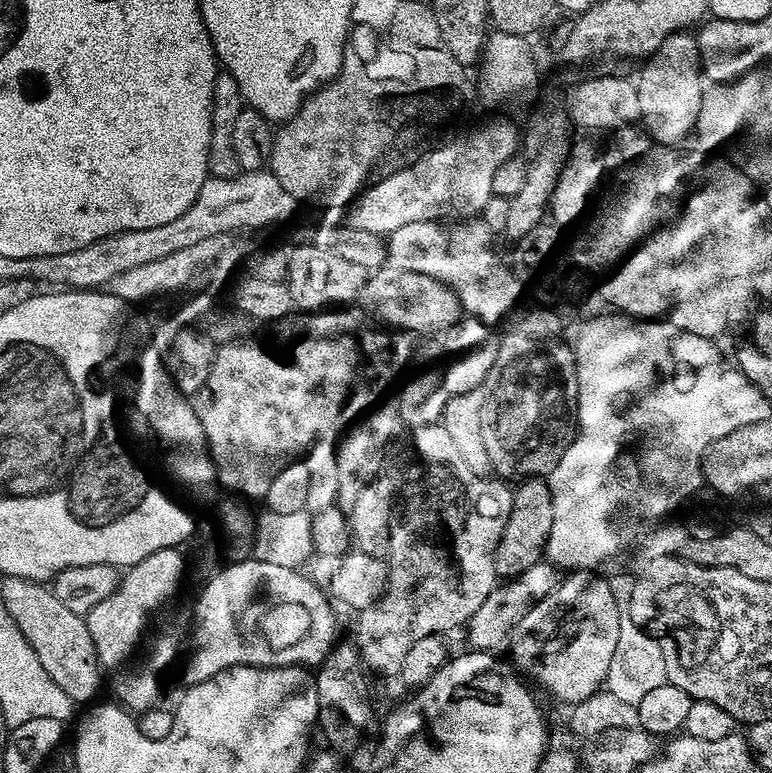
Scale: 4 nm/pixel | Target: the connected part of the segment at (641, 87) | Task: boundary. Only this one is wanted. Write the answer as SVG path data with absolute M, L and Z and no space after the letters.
M688 30L670 34L670 38L658 46L655 54L644 61L639 72L640 77L635 77L634 83L638 90L639 123L644 124L643 131L653 141L661 140L664 143L661 145L679 145L676 144L679 140L693 135L706 87L695 35Z

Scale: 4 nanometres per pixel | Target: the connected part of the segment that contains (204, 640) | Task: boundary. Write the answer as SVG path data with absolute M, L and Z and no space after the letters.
M255 558L227 563L201 590L194 606L194 648L184 670L187 685L201 684L236 665L261 668L319 667L337 643L338 622L323 588L301 569L271 565Z

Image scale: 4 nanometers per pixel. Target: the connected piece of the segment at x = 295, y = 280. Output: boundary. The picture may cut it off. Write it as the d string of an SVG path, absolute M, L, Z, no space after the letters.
M297 243L296 249L288 252L288 279L290 298L297 309L304 312L319 312L333 306L348 306L359 297L362 286L368 281L369 273L362 266L356 265L334 254L329 254L317 244Z

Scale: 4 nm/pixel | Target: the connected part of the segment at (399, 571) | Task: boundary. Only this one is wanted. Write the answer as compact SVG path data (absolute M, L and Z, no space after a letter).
M443 423L411 429L410 435L412 440L397 443L387 453L384 467L374 481L390 502L392 515L390 550L386 557L388 585L369 608L359 609L354 637L365 669L392 677L402 670L402 661L414 642L427 636L449 634L455 628L463 629L474 610L496 589L496 551L512 510L513 489L507 488L503 479L480 476L470 470Z

